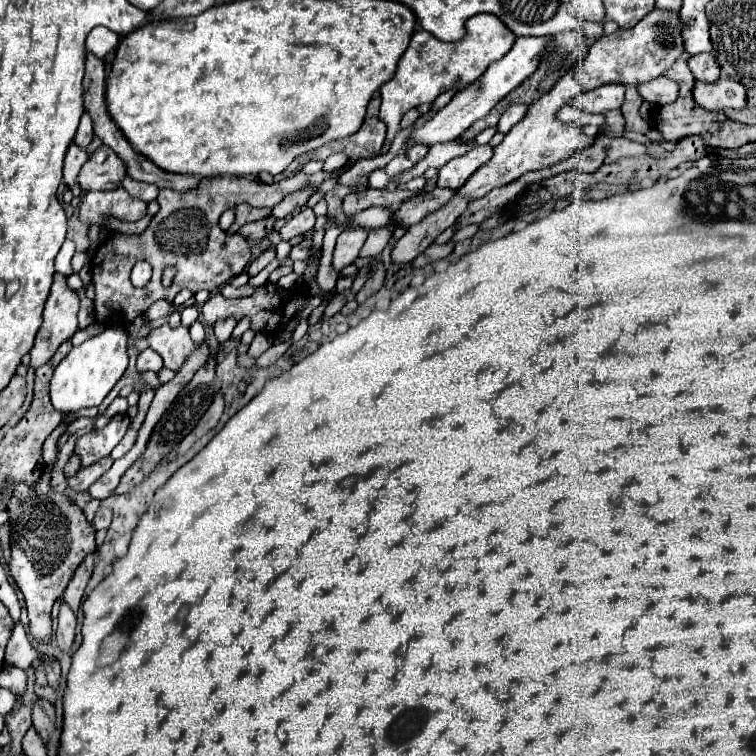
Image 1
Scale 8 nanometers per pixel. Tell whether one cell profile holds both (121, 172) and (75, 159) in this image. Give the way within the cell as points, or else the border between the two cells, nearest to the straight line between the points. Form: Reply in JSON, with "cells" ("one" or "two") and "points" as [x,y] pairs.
{"cells":"two","points":[[84,192],[82,188],[80,188],[78,176],[80,175],[80,170],[82,169],[82,166],[84,166],[84,164],[88,161],[89,156]]}

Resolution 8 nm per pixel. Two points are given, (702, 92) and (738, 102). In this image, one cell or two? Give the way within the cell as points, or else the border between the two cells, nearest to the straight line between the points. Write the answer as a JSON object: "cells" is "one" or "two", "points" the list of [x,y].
{"cells":"one","points":[[720,94]]}

